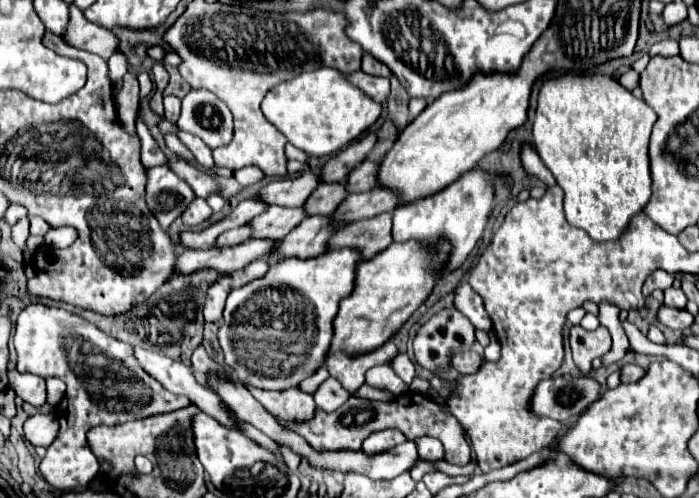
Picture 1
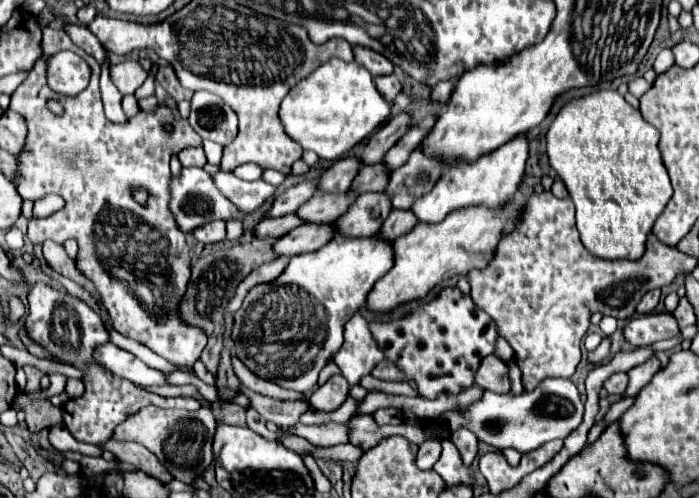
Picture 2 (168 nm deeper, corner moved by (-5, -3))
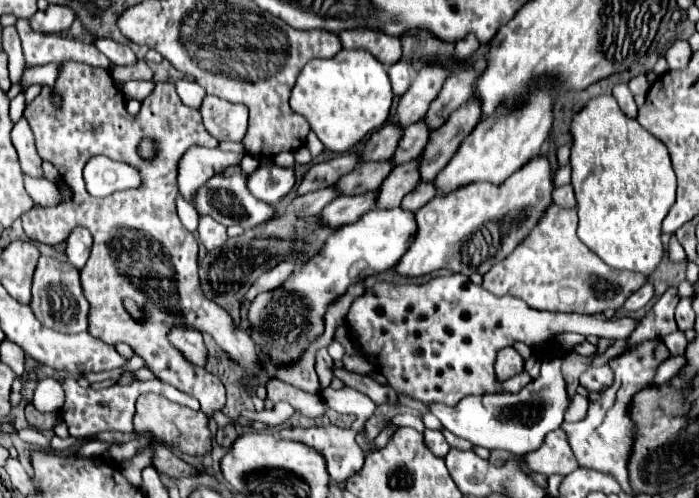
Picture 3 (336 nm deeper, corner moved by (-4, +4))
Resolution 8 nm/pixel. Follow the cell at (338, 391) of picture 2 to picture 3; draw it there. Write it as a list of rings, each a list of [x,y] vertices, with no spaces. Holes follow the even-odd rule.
[[[322,349],[322,351],[316,353],[316,363],[314,365],[316,365],[316,373],[320,377],[322,389],[328,387],[330,379],[332,379],[332,359],[330,359],[330,355],[328,355],[326,349]]]

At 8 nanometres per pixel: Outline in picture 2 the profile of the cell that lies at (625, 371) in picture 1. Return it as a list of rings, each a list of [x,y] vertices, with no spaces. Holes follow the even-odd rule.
[[[625,372],[613,374],[613,376],[605,382],[605,390],[607,390],[609,394],[619,394],[619,396],[623,396],[625,390],[627,390],[627,374],[625,374]]]

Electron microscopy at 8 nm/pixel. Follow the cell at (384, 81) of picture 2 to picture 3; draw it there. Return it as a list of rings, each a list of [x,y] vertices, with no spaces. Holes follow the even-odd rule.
[[[402,59],[402,61],[394,63],[394,65],[388,69],[388,75],[390,75],[390,81],[392,81],[392,87],[394,87],[396,97],[402,97],[402,95],[408,91],[410,83],[412,83],[410,67],[412,67],[412,65],[410,65],[406,59]]]

